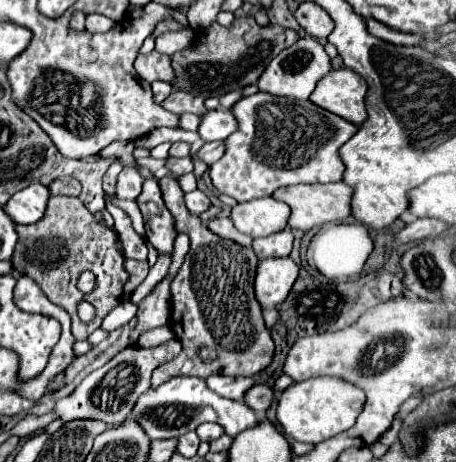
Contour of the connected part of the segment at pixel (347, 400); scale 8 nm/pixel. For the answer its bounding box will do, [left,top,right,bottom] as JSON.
[277,376,365,444]

